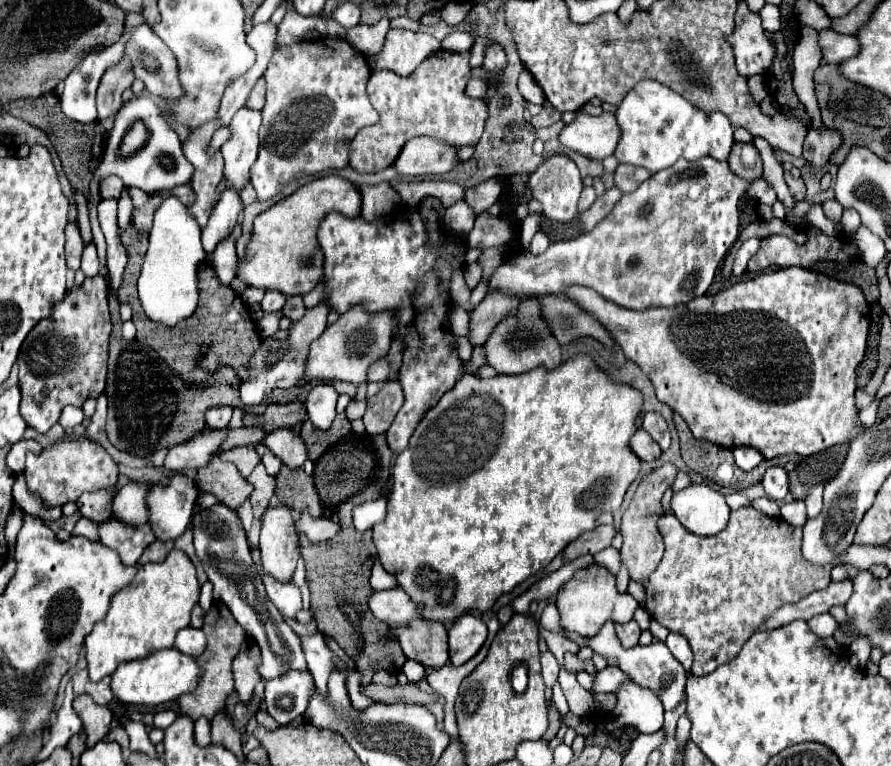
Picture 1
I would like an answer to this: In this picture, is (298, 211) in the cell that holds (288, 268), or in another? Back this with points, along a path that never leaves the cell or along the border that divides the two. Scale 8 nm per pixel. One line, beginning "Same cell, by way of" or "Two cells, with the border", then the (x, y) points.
Same cell, by way of (288, 217)

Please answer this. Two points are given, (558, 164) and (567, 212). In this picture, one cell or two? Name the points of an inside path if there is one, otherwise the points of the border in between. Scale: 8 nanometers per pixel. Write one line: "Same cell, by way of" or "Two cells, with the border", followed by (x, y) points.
Same cell, by way of (572, 210)

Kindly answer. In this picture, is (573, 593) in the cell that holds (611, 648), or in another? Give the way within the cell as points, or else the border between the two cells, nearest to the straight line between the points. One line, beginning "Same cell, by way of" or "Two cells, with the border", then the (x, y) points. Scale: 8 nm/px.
Two cells, with the border (553, 601), (559, 610), (561, 625), (570, 632), (578, 633), (578, 636), (594, 637), (608, 622), (613, 622), (614, 624)

